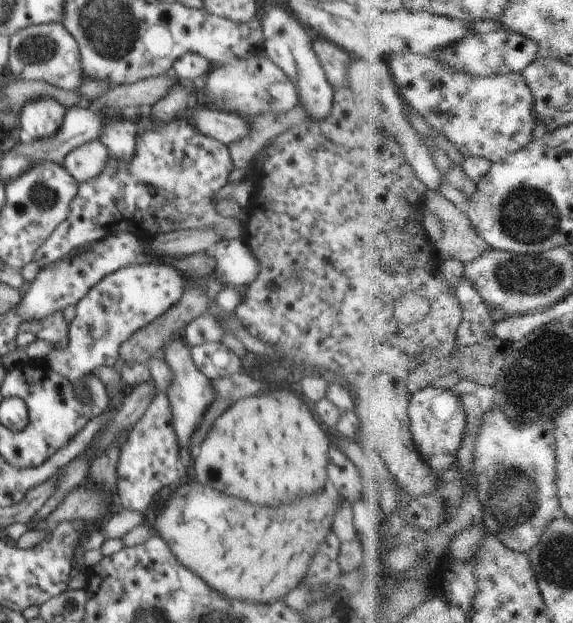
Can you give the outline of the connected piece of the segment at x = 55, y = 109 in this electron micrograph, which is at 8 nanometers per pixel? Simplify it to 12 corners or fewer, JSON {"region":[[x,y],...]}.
{"region":[[53,97],[25,103],[24,138],[43,139],[62,125],[66,109]]}

